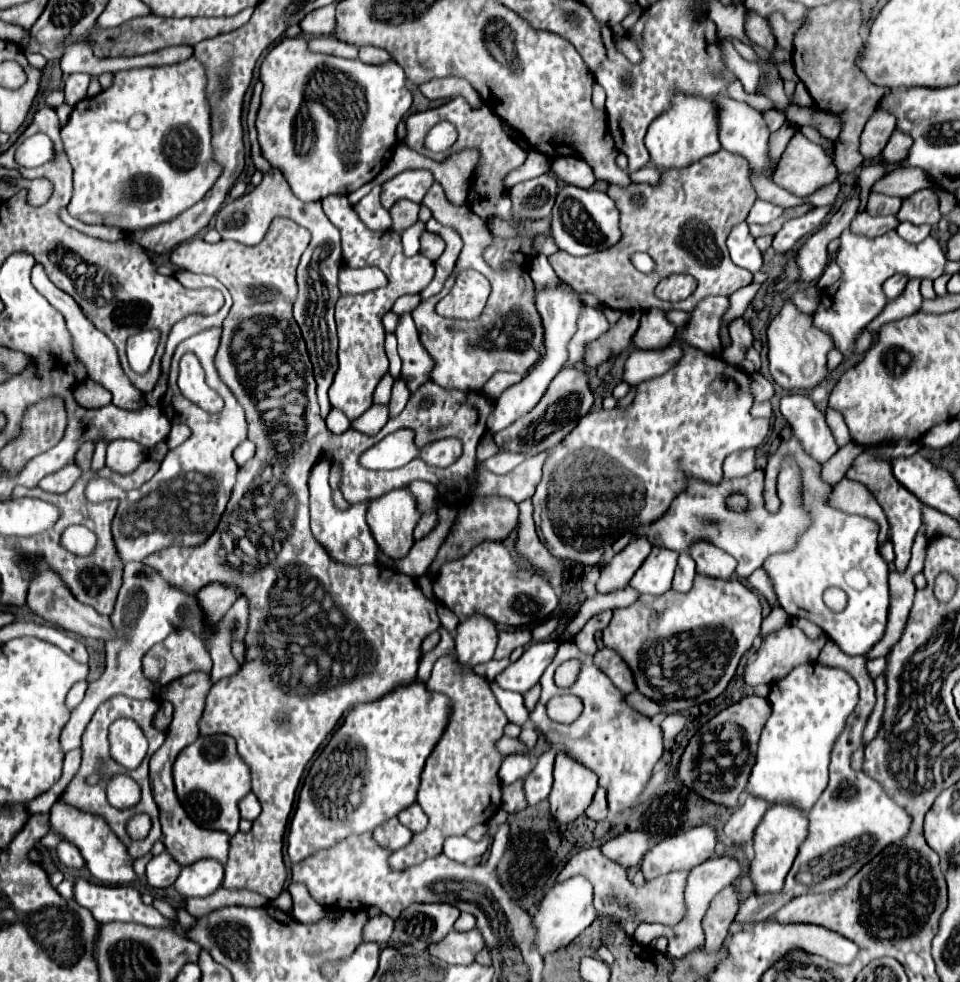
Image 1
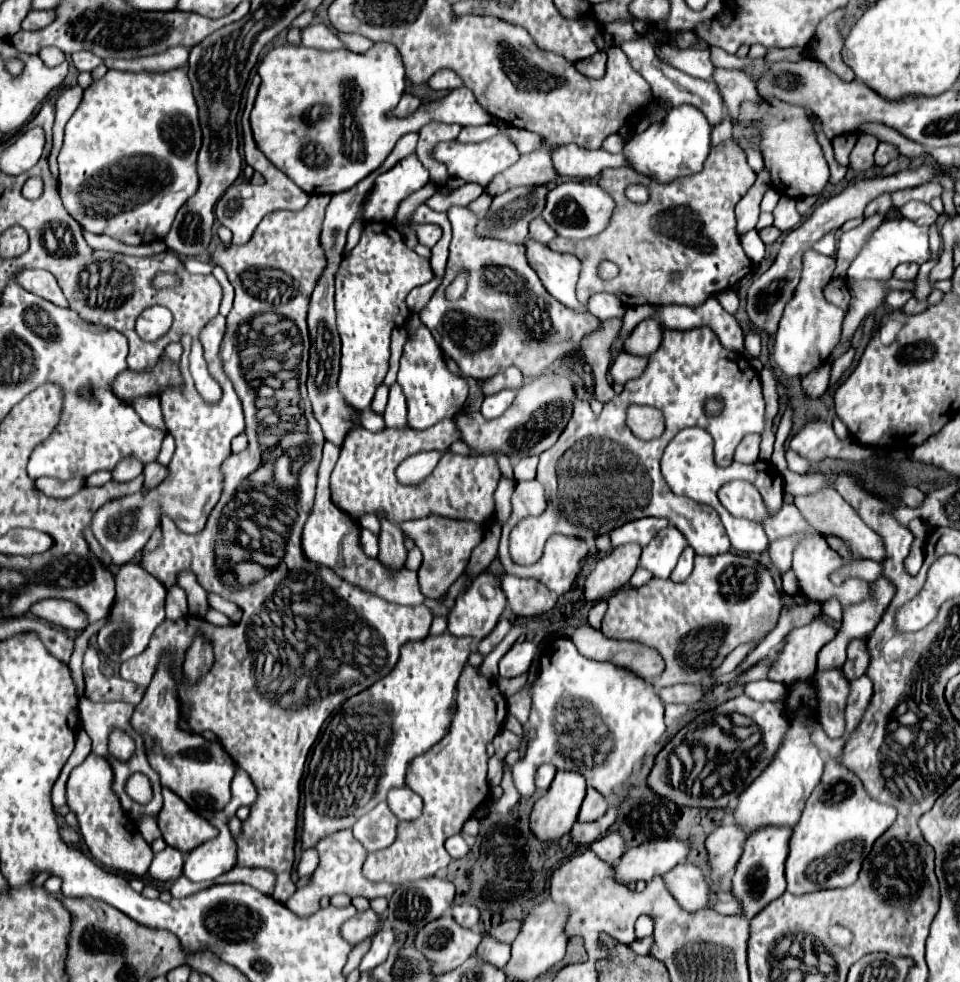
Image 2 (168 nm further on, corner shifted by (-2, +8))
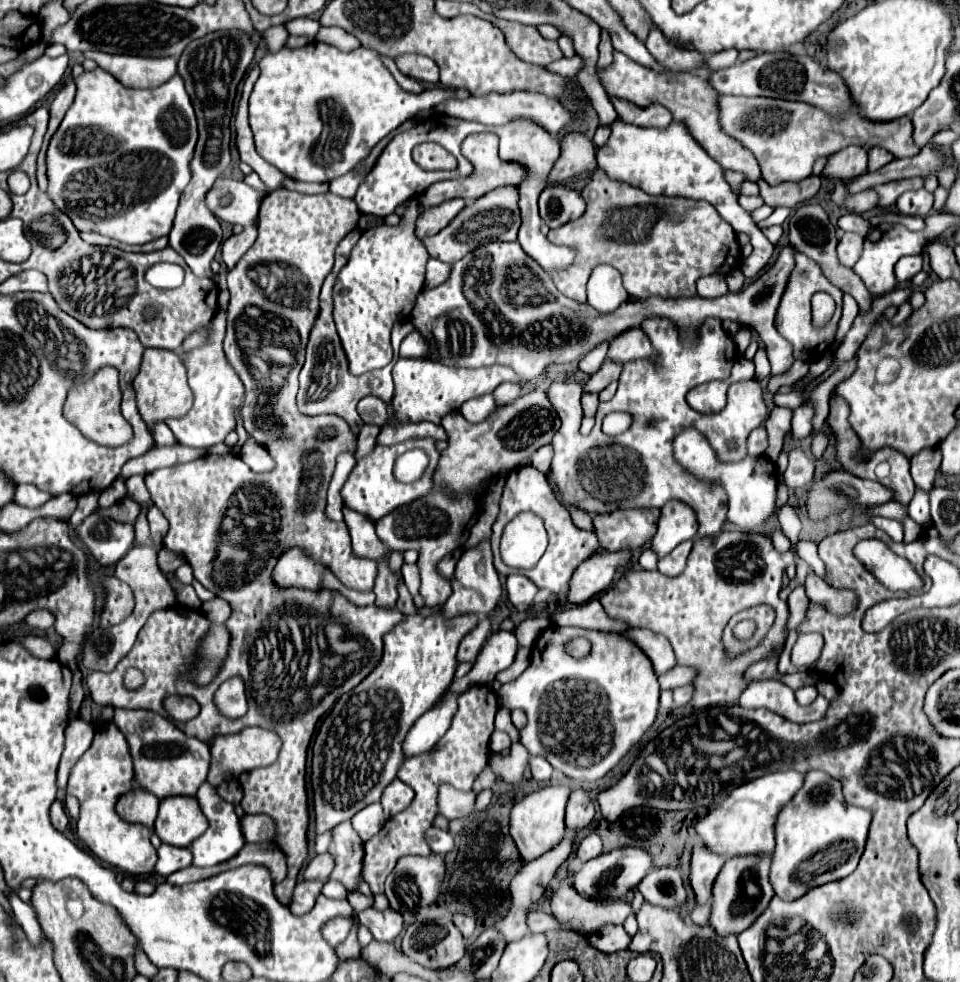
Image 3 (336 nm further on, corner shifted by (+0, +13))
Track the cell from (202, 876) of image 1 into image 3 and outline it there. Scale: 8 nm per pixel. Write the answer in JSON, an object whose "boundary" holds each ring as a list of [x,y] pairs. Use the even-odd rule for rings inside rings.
{"boundary":[[[208,782],[202,784],[200,790],[198,790],[198,794],[196,794],[196,798],[198,798],[198,804],[200,804],[204,816],[208,818],[210,826],[208,826],[208,830],[206,830],[198,840],[194,840],[194,842],[190,844],[190,852],[192,852],[192,856],[194,856],[192,864],[194,864],[194,866],[200,866],[200,868],[216,866],[216,864],[220,864],[220,862],[224,862],[224,860],[236,856],[238,850],[240,850],[246,842],[244,842],[244,836],[242,836],[242,832],[240,832],[240,822],[238,822],[238,816],[236,816],[236,812],[234,812],[234,806],[232,806],[230,802],[222,800],[222,798],[216,794],[216,788],[214,788],[214,786],[210,786]]]}

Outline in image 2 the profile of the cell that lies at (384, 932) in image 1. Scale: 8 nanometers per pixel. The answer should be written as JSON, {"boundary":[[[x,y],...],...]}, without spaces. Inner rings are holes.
{"boundary":[[[372,909],[362,911],[362,913],[354,915],[352,919],[348,919],[348,921],[342,925],[342,937],[344,937],[350,945],[356,945],[356,943],[364,941],[366,937],[370,937],[372,933],[378,931],[378,919],[380,919],[380,915],[374,913]]]}

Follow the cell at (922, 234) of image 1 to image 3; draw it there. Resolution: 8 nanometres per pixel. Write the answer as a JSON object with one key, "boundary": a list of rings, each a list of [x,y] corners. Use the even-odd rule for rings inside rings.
{"boundary":[[[922,188],[922,190],[904,192],[904,194],[898,198],[896,208],[900,210],[900,214],[926,218],[926,216],[932,212],[932,202],[934,202],[934,196],[932,196],[928,190]]]}

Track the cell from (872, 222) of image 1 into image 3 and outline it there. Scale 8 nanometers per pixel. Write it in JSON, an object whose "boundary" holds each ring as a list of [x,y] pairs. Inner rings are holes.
{"boundary":[[[846,232],[840,242],[838,242],[838,260],[842,266],[846,268],[852,268],[860,254],[862,254],[862,244],[864,244],[864,238],[856,232]]]}

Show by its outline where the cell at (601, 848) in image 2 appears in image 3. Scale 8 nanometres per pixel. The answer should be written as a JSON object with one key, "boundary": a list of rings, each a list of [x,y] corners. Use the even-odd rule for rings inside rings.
{"boundary":[[[590,832],[580,844],[578,844],[578,850],[576,850],[576,856],[582,860],[582,862],[588,862],[596,856],[602,854],[602,838],[594,832]]]}

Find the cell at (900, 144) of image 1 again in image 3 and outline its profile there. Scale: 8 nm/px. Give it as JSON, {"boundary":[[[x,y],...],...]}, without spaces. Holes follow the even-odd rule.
{"boundary":[[[878,146],[870,148],[870,152],[868,152],[868,170],[878,170],[878,168],[882,168],[884,164],[888,164],[892,160],[894,160],[894,156],[888,150],[878,148]]]}

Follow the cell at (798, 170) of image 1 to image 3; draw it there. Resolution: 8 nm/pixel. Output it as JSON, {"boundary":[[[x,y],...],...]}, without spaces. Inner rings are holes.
{"boundary":[[[720,96],[720,124],[726,134],[740,140],[756,156],[762,176],[770,186],[782,182],[802,182],[812,176],[812,166],[820,156],[832,156],[846,146],[880,146],[892,152],[896,158],[914,156],[918,148],[912,142],[910,116],[890,122],[872,122],[860,114],[848,114],[844,120],[832,120],[812,108],[810,104],[792,104],[788,100],[764,100],[748,96]]]}

